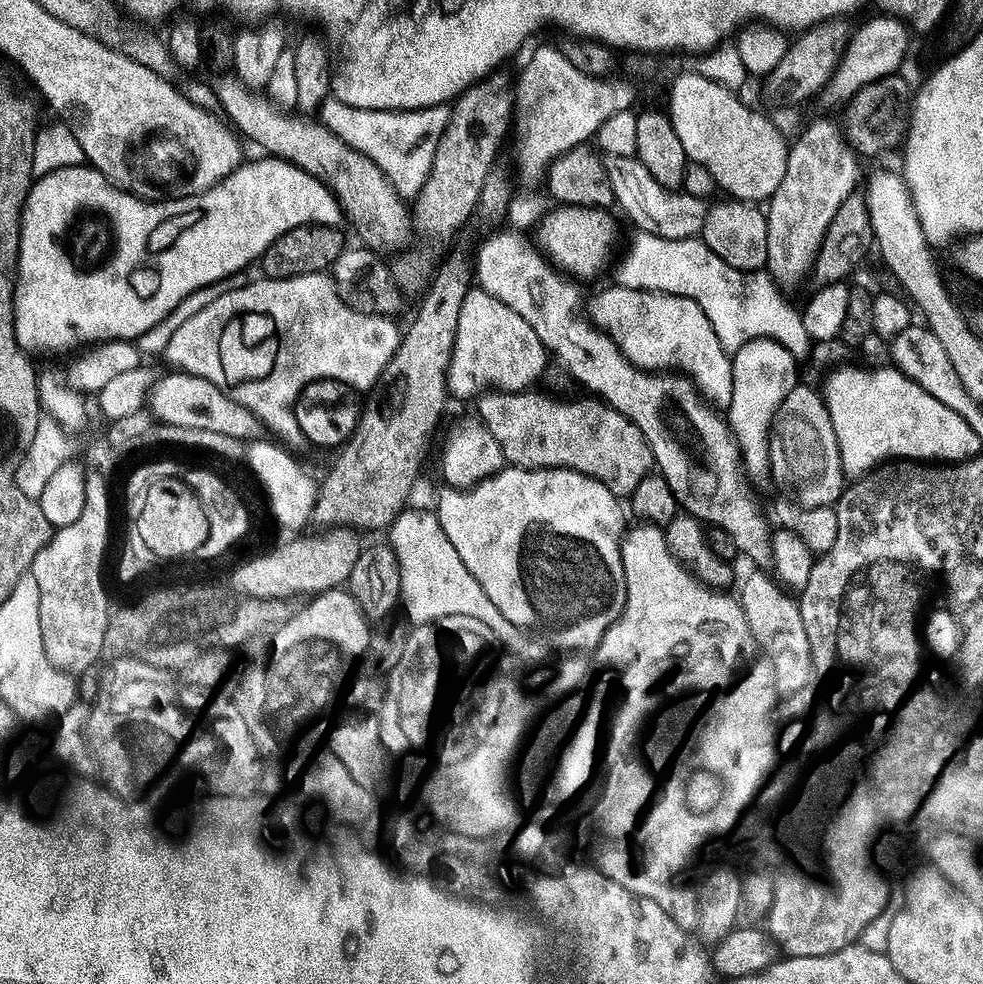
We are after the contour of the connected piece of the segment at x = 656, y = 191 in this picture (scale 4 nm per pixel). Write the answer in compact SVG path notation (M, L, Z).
M607 155L603 161L612 184L615 205L620 206L635 229L667 240L693 239L703 231L705 216L710 207L707 201L664 188L635 156Z

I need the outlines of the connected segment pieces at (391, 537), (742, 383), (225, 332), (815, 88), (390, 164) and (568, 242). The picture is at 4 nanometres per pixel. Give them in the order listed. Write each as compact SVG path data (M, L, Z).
M404 510L387 529L386 535L388 535L387 543L391 544L398 558L400 604L402 610L404 608L403 615L409 625L431 624L433 620L441 620L447 616L478 618L478 622L489 628L501 645L521 665L543 662L544 652L546 653L545 645L524 629L514 626L514 622L502 618L502 610L498 610L494 602L486 598L486 590L478 586L478 578L474 578L474 574L466 570L466 562L458 558L458 550L454 550L454 546L446 538L435 511Z
M751 340L740 349L731 353L732 361L732 393L730 406L726 410L728 429L736 439L740 451L740 462L744 466L745 477L753 485L758 486L769 479L770 446L768 431L772 425L778 406L794 390L798 383L796 368L798 361L778 342L773 340Z
M323 272L281 280L259 279L253 284L244 282L238 288L221 291L214 302L186 318L186 322L170 334L170 342L166 342L162 356L172 363L173 369L206 378L214 386L223 388L231 400L254 413L261 425L273 432L273 437L281 436L276 437L281 441L299 441L300 421L296 419L294 405L301 399L304 387L318 380L327 380L339 382L352 390L373 389L399 346L402 332L400 328L396 329L396 320L387 315L371 316L368 312L351 308L338 291L333 277Z
M844 18L823 20L813 28L803 29L797 40L789 43L786 54L774 66L770 75L763 77L764 96L772 106L800 106L803 100L819 93L831 79L850 37L849 21Z
M329 98L321 104L318 120L342 142L376 163L399 196L415 198L430 174L436 147L445 136L451 113L448 104L387 112L381 108L355 108L343 98Z
M568 204L554 208L552 217L550 212L547 219L535 225L536 248L550 258L550 263L557 272L573 281L594 279L611 262L612 251L616 248L616 220L611 216L612 212L603 208L583 208Z

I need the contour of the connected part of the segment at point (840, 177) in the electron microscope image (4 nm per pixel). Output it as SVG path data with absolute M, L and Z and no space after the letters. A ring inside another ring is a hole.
M820 118L810 123L806 130L795 137L795 144L789 147L786 171L778 184L777 190L769 197L765 216L767 218L767 262L765 271L769 272L771 283L783 293L794 289L809 275L820 244L824 241L826 230L838 212L838 208L855 188L860 176L858 160L843 133L841 125L828 118Z

